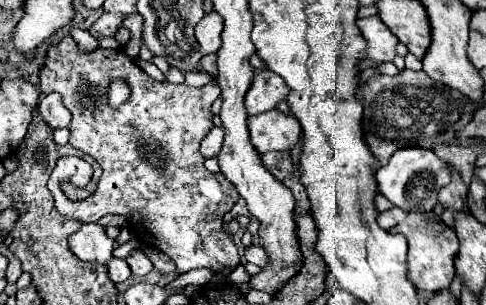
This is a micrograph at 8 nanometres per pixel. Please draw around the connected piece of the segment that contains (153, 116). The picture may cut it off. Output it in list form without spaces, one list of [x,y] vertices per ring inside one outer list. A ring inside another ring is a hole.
[[[65,35],[57,45],[49,47],[45,63],[39,71],[41,91],[59,91],[63,97],[63,105],[71,111],[69,125],[69,143],[91,155],[103,169],[99,185],[93,195],[83,201],[77,201],[77,209],[81,209],[81,223],[97,223],[103,215],[123,215],[131,220],[135,237],[139,243],[153,245],[173,259],[179,273],[187,273],[195,267],[207,267],[215,273],[211,283],[223,281],[225,277],[217,275],[223,267],[239,265],[237,247],[231,241],[231,235],[223,229],[223,215],[231,211],[239,193],[233,183],[229,183],[223,175],[215,175],[205,169],[205,157],[199,153],[199,143],[213,129],[213,113],[211,103],[221,95],[217,83],[207,83],[203,87],[189,87],[185,83],[173,85],[169,81],[151,79],[133,59],[125,55],[123,49],[101,49],[81,51],[71,35]],[[113,79],[123,79],[131,95],[119,107],[111,107],[107,103],[109,83]]]

